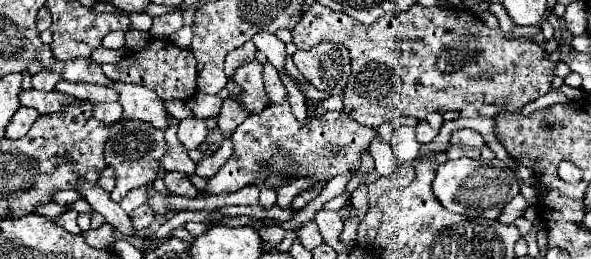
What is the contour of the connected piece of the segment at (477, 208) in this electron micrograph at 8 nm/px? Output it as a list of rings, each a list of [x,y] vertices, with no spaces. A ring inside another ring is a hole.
[[[462,157],[456,161],[448,159],[438,165],[436,177],[432,181],[432,191],[436,199],[452,213],[466,215],[466,217],[496,219],[502,207],[520,193],[520,183],[514,171],[504,161],[494,159],[490,163],[480,163],[480,161]]]

